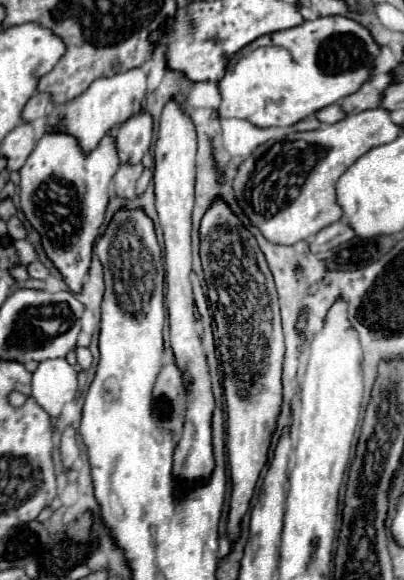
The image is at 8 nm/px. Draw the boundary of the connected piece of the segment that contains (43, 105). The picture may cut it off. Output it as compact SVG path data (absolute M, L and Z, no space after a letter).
M35 93L23 109L23 119L25 121L35 121L35 119L45 117L47 105L51 105L51 95L49 93Z

